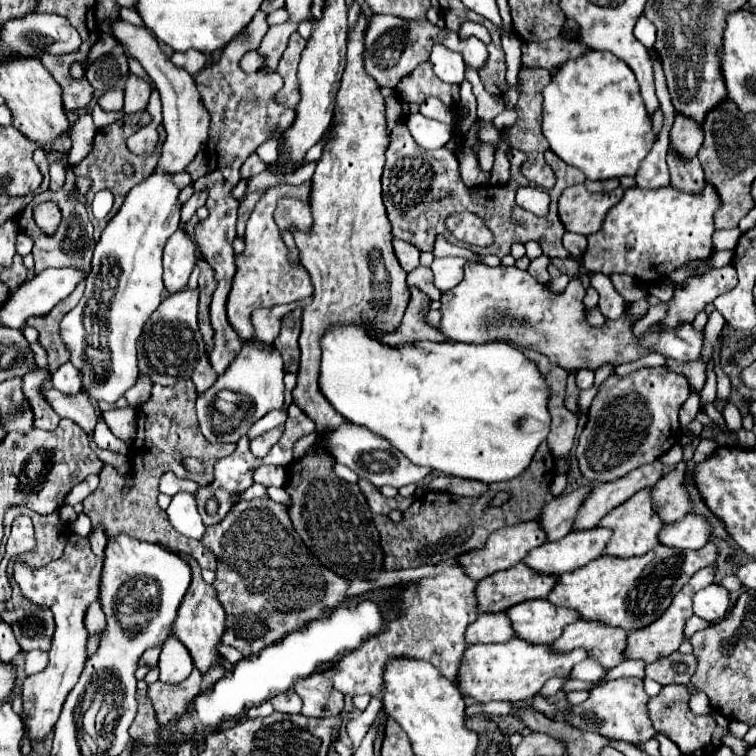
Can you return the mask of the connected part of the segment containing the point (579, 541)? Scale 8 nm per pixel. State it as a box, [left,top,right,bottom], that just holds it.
[523,527,611,577]

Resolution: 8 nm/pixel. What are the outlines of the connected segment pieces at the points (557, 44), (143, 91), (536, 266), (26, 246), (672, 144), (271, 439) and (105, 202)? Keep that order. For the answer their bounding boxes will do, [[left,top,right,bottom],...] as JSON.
[[523,37,589,71],[125,75,151,113],[527,255,551,285],[15,233,33,257],[669,115,703,159],[251,425,283,459],[91,190,114,219]]

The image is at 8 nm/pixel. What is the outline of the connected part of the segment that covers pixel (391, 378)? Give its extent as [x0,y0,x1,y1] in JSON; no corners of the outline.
[319,323,549,483]

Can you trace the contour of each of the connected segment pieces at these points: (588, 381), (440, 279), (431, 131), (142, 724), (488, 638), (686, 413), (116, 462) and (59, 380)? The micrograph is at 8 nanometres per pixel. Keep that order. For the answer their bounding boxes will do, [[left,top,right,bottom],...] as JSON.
[[575,369,595,389],[431,257,465,293],[405,113,453,151],[129,681,161,745],[467,613,515,643],[679,394,700,433],[89,433,131,474],[51,363,81,393]]

